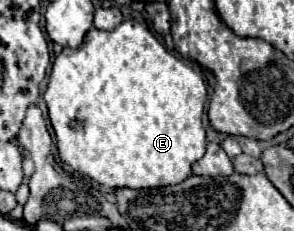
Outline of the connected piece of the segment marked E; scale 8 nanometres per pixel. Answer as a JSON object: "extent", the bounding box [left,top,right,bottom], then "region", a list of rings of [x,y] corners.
{"extent":[43,21,207,189],"region":[[[123,21],[113,31],[91,27],[77,49],[69,51],[65,47],[51,67],[49,87],[43,99],[55,129],[61,161],[109,189],[175,185],[185,181],[193,173],[193,163],[205,155],[207,139],[201,121],[207,101],[205,81],[137,21]]]}

